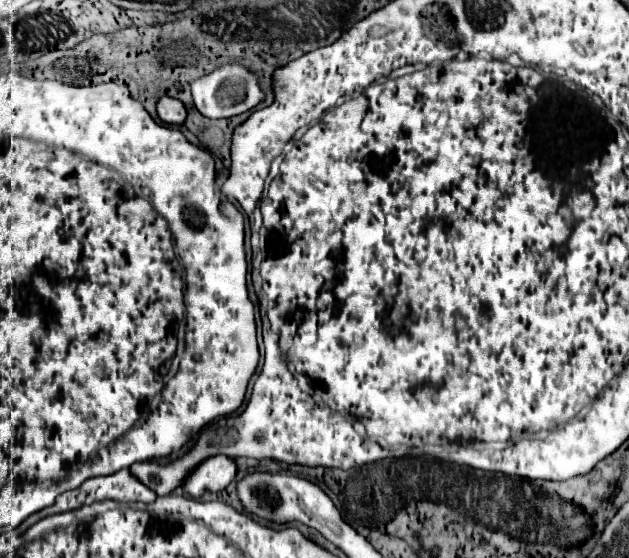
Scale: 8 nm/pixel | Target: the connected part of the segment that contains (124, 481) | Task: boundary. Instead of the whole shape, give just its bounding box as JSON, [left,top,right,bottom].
[16,470,156,534]

